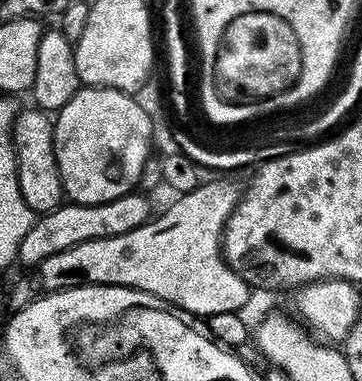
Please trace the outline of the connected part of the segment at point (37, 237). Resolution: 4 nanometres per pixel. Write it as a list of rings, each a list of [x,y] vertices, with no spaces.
[[[131,191],[101,205],[65,203],[59,205],[54,211],[39,214],[18,247],[16,261],[24,264],[24,267],[31,267],[42,263],[42,259],[47,259],[50,255],[58,255],[58,251],[78,247],[78,243],[103,237],[117,237],[126,235],[126,231],[134,231],[140,225],[146,224],[153,216],[152,205],[143,196],[147,197],[143,192]]]

